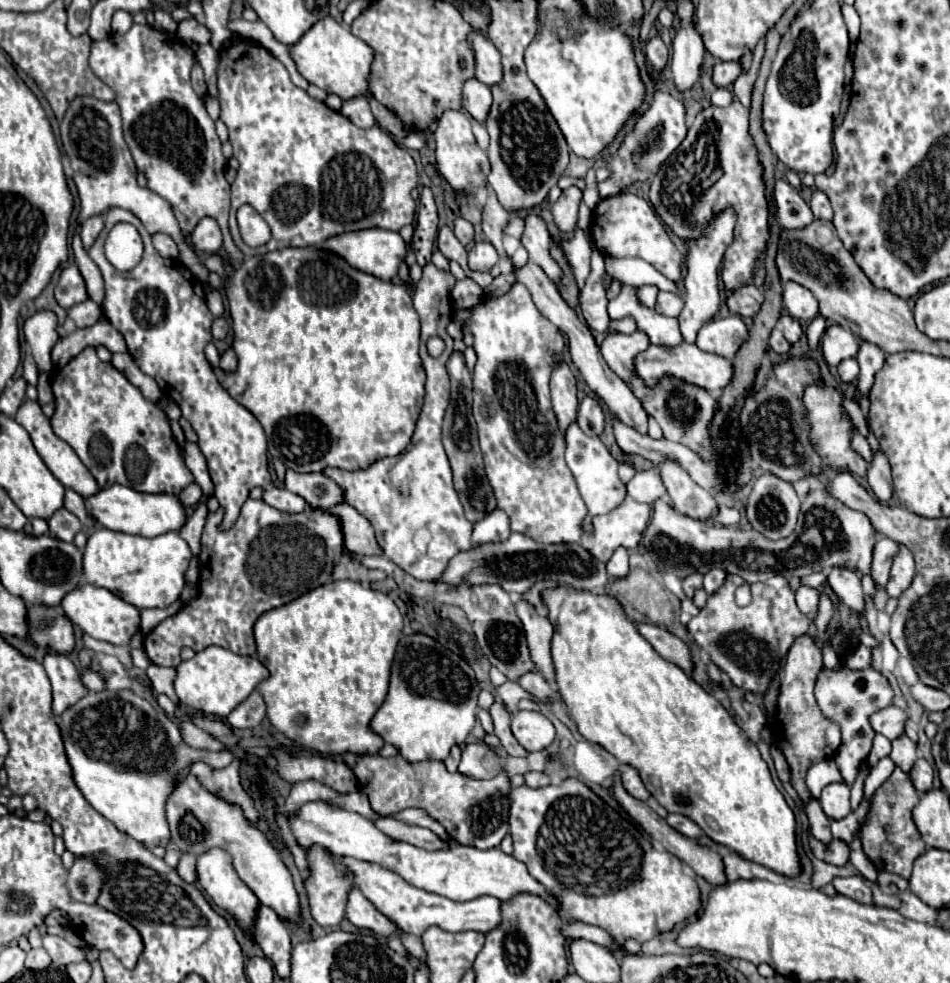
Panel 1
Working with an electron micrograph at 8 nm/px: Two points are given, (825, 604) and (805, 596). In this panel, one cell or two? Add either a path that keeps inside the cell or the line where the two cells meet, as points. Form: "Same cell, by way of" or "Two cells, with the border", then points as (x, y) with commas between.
Two cells, with the border (816, 633), (816, 617), (818, 614), (821, 591)

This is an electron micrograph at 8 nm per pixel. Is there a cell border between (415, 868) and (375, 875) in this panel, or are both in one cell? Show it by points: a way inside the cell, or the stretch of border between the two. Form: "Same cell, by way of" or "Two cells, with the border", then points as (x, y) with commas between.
Two cells, with the border (341, 857), (353, 857), (365, 862), (381, 865), (383, 868), (397, 872), (399, 876), (402, 876), (415, 888), (444, 896)

